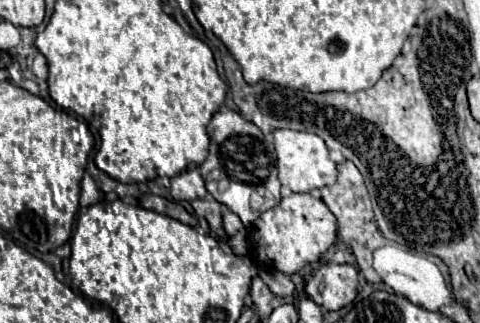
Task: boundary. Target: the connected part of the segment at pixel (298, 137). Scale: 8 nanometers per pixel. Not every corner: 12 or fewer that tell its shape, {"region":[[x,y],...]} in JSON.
{"region":[[277,129],[279,181],[291,191],[335,183],[321,137]]}

